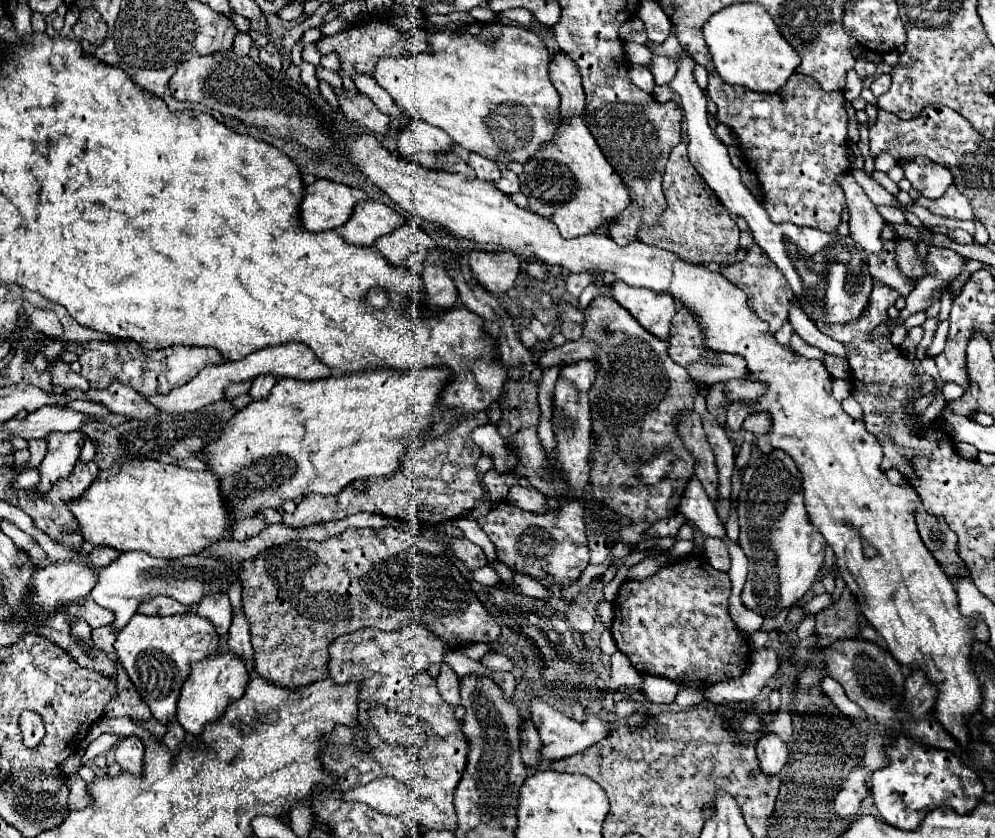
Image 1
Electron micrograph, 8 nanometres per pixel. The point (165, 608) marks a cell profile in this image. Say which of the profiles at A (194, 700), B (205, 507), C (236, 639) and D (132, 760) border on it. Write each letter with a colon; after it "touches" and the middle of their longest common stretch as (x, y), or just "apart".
A: apart
B: apart
C: apart
D: apart

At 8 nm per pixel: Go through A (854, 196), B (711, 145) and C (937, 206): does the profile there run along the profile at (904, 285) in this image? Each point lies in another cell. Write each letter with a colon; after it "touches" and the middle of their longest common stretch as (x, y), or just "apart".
A: touches (877, 253)
B: touches (868, 267)
C: apart

